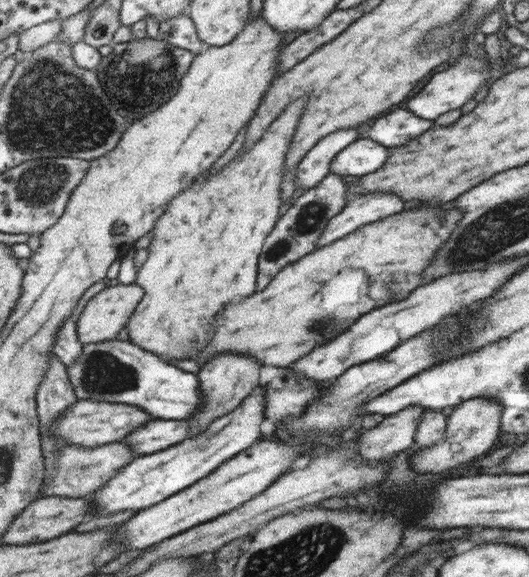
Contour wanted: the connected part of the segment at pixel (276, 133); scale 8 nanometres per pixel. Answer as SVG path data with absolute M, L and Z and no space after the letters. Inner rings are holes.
M307 96L294 100L274 119L274 128L250 148L242 158L234 158L220 172L206 176L206 182L194 184L170 204L155 223L152 240L147 246L148 255L136 270L134 283L140 285L143 296L130 313L125 324L128 341L146 352L156 354L160 360L186 360L202 352L212 338L212 320L234 296L248 296L254 292L257 282L257 263L260 262L260 246L277 222L278 186L284 174L286 155L290 150L290 139L296 132L301 110Z

